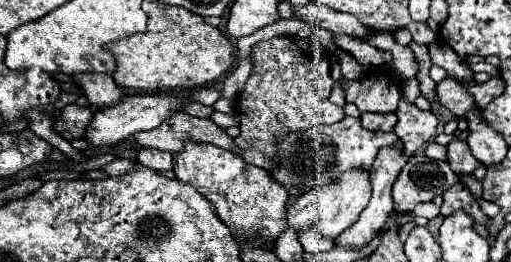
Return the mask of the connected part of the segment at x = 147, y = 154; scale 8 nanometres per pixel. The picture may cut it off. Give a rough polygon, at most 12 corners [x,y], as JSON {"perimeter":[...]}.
{"perimeter":[[141,149],[137,163],[153,171],[173,169],[173,155],[159,149]]}

